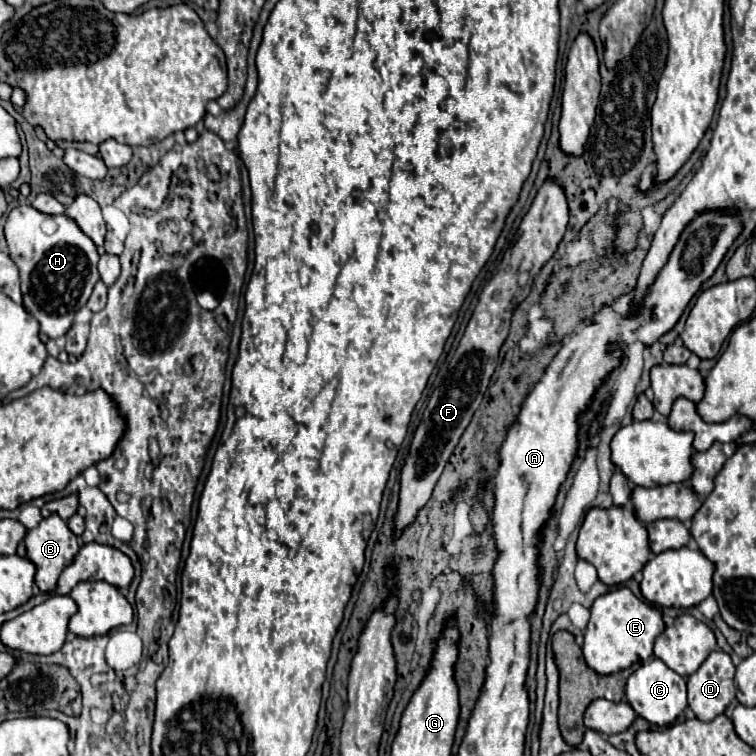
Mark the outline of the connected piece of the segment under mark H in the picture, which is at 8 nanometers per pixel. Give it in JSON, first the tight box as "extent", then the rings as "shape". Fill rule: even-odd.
{"extent":[5,206,99,338],"shape":[[[33,206],[11,210],[5,224],[5,238],[9,244],[9,256],[21,274],[25,310],[39,320],[41,332],[49,338],[65,336],[75,314],[87,304],[91,290],[99,280],[99,254],[95,244],[71,218],[67,218],[67,214],[39,214]]]}

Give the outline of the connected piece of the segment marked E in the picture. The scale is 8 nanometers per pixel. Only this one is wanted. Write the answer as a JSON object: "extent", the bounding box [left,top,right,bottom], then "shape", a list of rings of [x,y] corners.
{"extent":[583,588,665,674],"shape":[[[617,588],[599,596],[591,606],[591,620],[585,628],[583,656],[591,670],[597,674],[615,674],[635,662],[645,662],[653,654],[655,638],[665,630],[661,612],[647,602],[639,600],[629,588]]]}

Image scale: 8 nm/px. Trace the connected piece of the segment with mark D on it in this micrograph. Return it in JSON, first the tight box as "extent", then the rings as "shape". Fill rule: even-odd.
{"extent":[689,650,735,720],"shape":[[[715,650],[707,656],[701,668],[689,676],[689,708],[699,720],[713,720],[715,716],[723,714],[731,700],[735,699],[735,671],[731,656],[723,650]]]}

